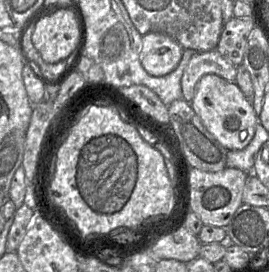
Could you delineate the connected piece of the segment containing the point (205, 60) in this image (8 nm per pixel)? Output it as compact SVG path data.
M216 49L195 53L181 78L183 99L189 103L192 101L199 80L206 74L215 74L229 82L235 82L237 67L224 59Z

